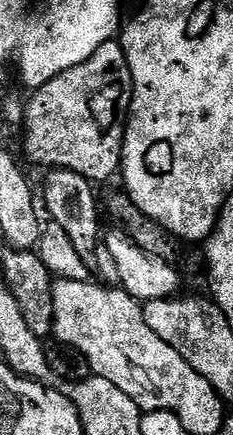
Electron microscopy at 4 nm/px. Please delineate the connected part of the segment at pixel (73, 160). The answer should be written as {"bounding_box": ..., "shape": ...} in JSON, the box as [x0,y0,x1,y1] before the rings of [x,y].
{"bounding_box":[26,39,134,182],"shape":[[[117,39],[109,40],[100,46],[100,50],[96,50],[96,54],[92,54],[92,58],[60,73],[31,96],[34,97],[26,108],[26,152],[36,163],[43,164],[46,170],[74,171],[91,182],[110,180],[119,175],[134,83],[128,58]]]}

